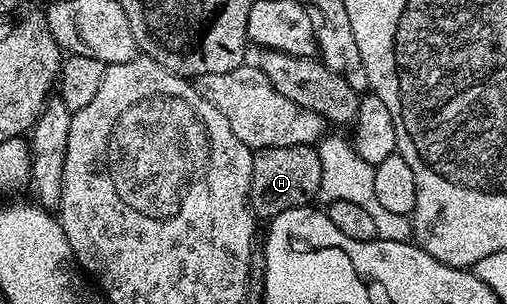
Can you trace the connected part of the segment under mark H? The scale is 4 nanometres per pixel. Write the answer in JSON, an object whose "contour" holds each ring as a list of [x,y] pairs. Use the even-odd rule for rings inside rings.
{"contour":[[[300,144],[260,149],[253,157],[249,206],[258,217],[272,218],[283,210],[312,205],[318,199],[321,173],[316,147]]]}

